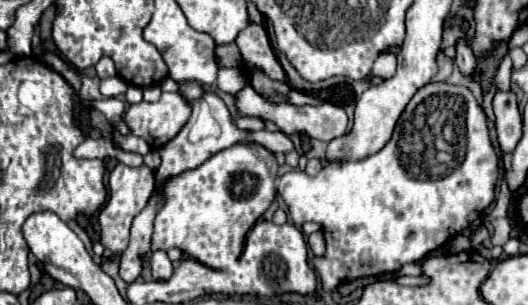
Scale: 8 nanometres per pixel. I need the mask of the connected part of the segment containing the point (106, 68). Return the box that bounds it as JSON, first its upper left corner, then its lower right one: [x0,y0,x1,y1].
[96,57,116,79]

